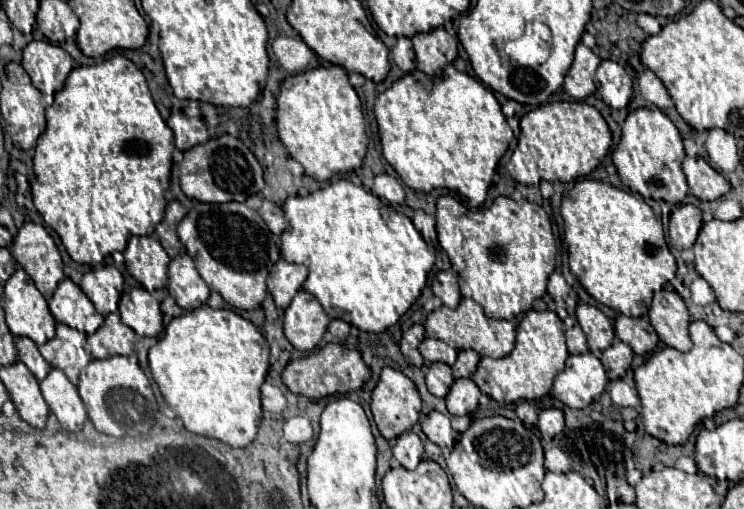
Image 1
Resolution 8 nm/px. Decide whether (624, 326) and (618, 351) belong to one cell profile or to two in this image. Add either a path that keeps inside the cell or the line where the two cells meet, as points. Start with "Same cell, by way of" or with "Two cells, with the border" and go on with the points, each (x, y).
Two cells, with the border (616, 337), (619, 337), (619, 340), (622, 340), (623, 342), (625, 342), (625, 344), (628, 344), (633, 349), (634, 355)

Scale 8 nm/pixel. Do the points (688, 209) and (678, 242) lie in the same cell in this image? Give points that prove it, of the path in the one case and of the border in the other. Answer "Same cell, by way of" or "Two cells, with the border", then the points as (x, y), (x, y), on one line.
Same cell, by way of (682, 229), (682, 240)

